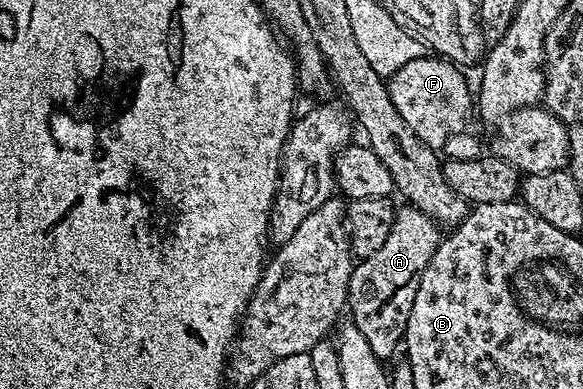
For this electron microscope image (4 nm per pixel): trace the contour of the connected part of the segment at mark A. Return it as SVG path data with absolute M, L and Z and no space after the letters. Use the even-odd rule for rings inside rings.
M401 205L397 207L397 217L387 241L354 266L349 282L347 311L353 314L350 315L352 323L359 333L363 333L363 337L367 337L367 345L371 345L378 359L389 361L402 346L407 321L411 317L411 305L415 305L415 293L419 293L423 269L431 261L442 238L443 231L437 220L418 207Z

